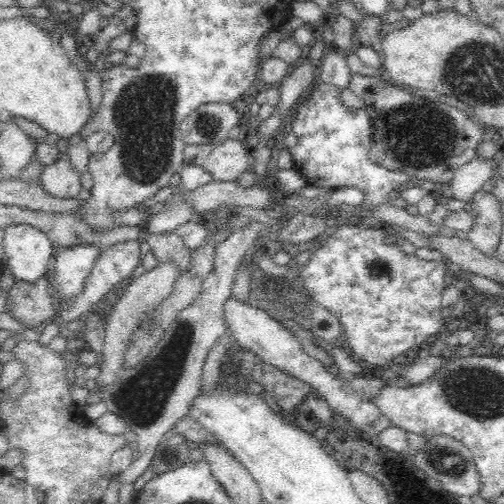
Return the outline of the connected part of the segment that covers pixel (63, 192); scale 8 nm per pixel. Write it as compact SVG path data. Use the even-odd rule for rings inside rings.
M68 152L60 154L60 158L56 162L44 166L38 186L44 190L44 194L48 194L56 200L74 200L82 192L80 174L72 166Z

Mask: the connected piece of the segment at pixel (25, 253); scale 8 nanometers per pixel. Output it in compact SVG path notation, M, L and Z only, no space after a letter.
M30 224L8 226L2 246L6 252L6 272L10 272L16 282L34 284L50 278L58 248L54 248L46 232Z

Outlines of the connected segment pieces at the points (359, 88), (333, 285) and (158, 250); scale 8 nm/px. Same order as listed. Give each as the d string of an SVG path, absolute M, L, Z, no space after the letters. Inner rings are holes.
M352 72L348 90L366 100L366 108L374 118L374 144L370 150L370 162L414 174L416 180L432 180L448 188L456 172L464 164L478 158L478 144L488 138L482 130L484 124L480 124L472 114L442 104L442 100L436 96L414 94L412 90L394 86L386 78Z
M340 226L332 236L324 236L326 238L326 242L320 246L320 248L316 248L316 252L310 256L310 262L298 272L298 276L302 278L302 282L304 282L304 286L310 290L310 294L312 294L312 300L316 302L316 304L320 304L324 310L328 310L328 314L332 314L338 322L340 322L340 326L342 326L342 330L344 330L344 334L346 334L346 350L356 358L356 360L360 360L360 362L368 362L368 364L374 364L374 366L384 366L384 368L388 368L388 366L392 366L392 360L396 360L398 356L402 356L402 354L406 354L408 350L418 350L430 336L436 336L436 334L440 334L440 332L444 332L446 328L448 328L448 322L444 320L444 316L442 316L442 292L446 290L446 284L444 284L444 280L446 280L446 270L448 270L448 262L446 260L438 260L438 262L426 262L426 260L422 260L418 254L414 254L414 256L410 256L410 254L404 254L402 252L402 248L398 246L398 238L388 230L388 228L358 228L358 226Z
M148 230L148 232L150 234L146 236L146 244L150 246L150 252L156 256L156 260L158 262L174 260L180 266L180 272L186 272L190 266L190 256L188 256L190 250L184 248L182 238L176 232L168 232L168 230L162 232Z

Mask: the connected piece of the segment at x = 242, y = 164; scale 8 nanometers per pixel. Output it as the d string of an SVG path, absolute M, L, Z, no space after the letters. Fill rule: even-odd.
M226 138L222 144L214 146L210 156L202 162L202 168L210 174L214 182L236 182L248 172L248 146L242 140Z

